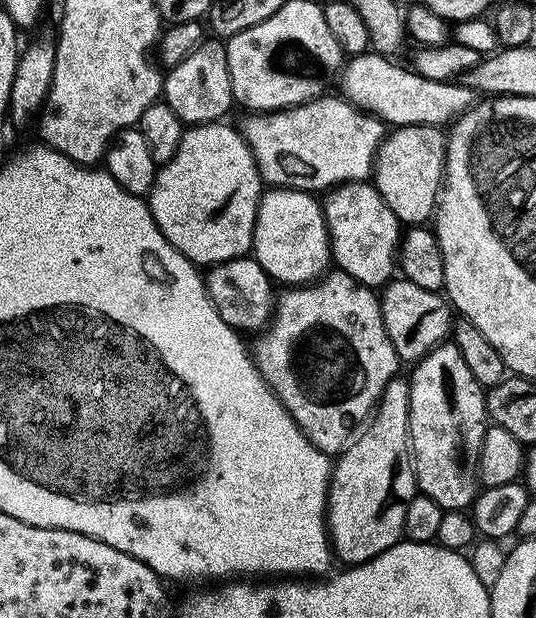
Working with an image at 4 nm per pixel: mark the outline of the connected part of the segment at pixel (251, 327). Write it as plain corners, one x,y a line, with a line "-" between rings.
247,255
223,265
213,266
205,274
204,280
216,311
220,311
220,319
224,319
224,323
228,323
228,327
232,327
239,334
257,335
274,320
276,285
253,256

